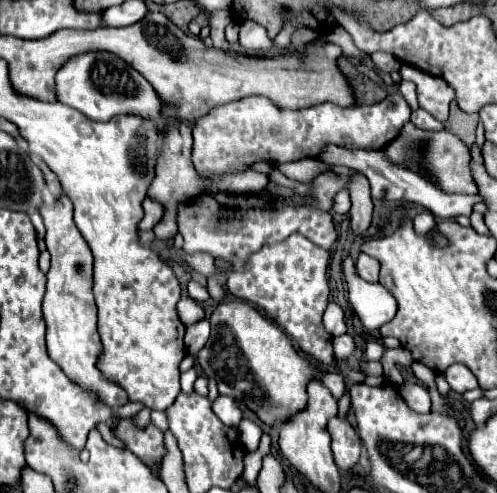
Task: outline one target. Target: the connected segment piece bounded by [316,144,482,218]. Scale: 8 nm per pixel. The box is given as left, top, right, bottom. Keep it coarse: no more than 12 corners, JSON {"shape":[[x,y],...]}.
{"shape":[[326,144],[316,160],[370,180],[372,198],[470,216],[480,196],[448,194],[384,150]]}

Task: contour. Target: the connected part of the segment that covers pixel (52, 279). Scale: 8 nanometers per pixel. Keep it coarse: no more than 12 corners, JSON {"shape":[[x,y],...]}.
{"shape":[[62,194],[42,206],[50,358],[98,402],[128,404],[98,370],[94,256]]}

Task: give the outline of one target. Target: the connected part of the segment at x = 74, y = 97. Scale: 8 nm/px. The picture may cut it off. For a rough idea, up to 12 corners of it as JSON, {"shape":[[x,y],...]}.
{"shape":[[108,52],[68,60],[56,100],[96,122],[158,120],[166,104]]}

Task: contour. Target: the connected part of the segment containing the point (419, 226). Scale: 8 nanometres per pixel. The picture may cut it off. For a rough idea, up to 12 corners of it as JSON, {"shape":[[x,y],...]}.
{"shape":[[428,210],[414,216],[418,234],[428,234],[434,228],[434,216]]}

